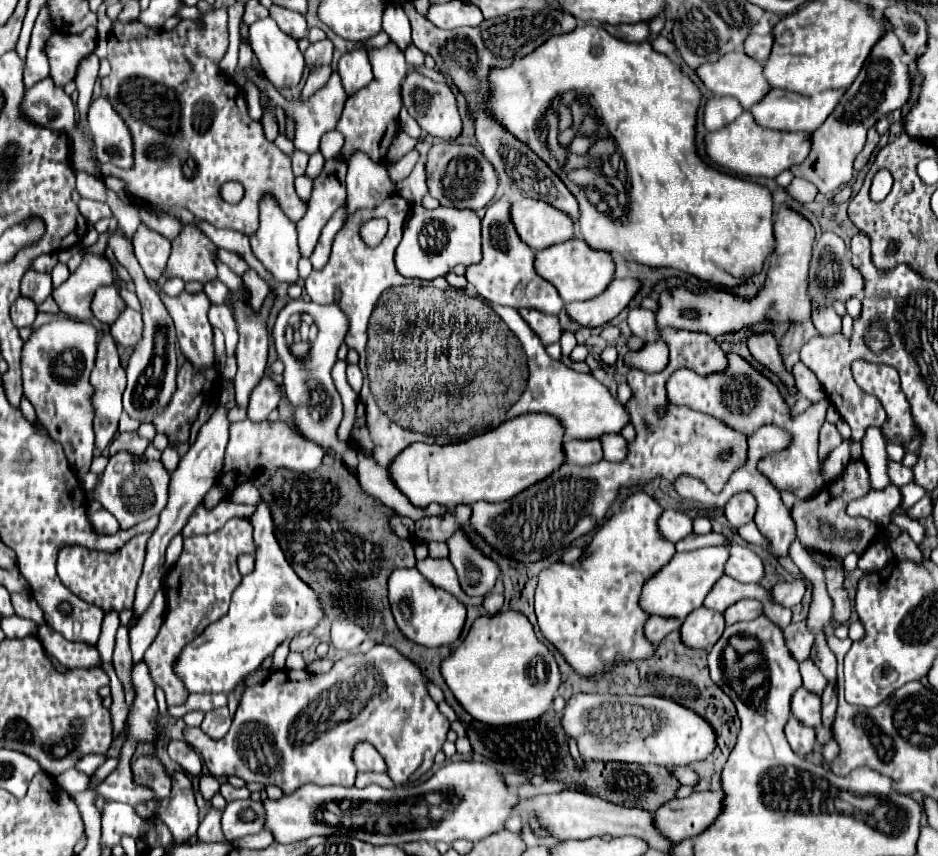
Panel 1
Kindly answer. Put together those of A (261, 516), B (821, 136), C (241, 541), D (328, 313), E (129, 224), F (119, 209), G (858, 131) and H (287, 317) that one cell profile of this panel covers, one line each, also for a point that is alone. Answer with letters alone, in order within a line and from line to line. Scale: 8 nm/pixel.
A
B G
C
D H
E F

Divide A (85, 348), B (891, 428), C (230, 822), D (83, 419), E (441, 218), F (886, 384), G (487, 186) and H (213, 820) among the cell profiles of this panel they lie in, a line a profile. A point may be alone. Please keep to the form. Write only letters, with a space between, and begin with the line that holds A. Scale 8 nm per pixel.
A D
B F
C
E
G
H

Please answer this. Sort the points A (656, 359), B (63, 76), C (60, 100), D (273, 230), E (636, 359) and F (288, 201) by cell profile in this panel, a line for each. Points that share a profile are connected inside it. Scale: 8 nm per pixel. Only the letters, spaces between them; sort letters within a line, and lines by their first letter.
A E
B
C
D
F

